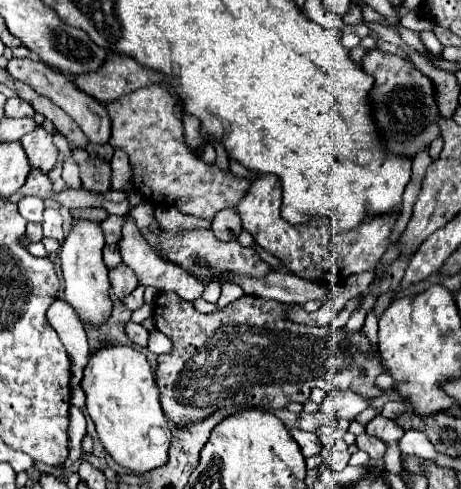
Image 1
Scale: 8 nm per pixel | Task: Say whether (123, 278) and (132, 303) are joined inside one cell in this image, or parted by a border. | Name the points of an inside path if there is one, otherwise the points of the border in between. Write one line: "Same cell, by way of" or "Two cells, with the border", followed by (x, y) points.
Two cells, with the border (122, 300), (124, 300), (124, 297), (130, 295), (130, 293), (132, 293), (132, 291), (134, 291), (136, 287), (139, 287), (139, 285)

